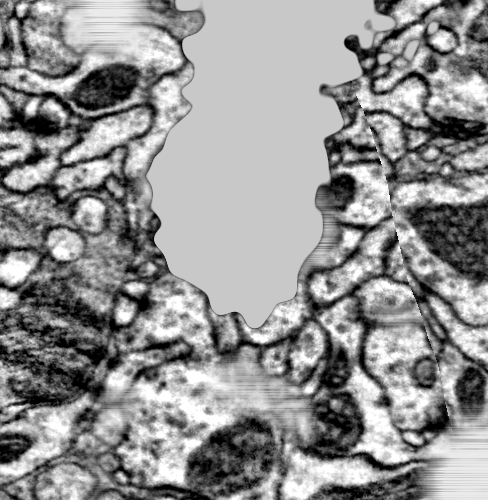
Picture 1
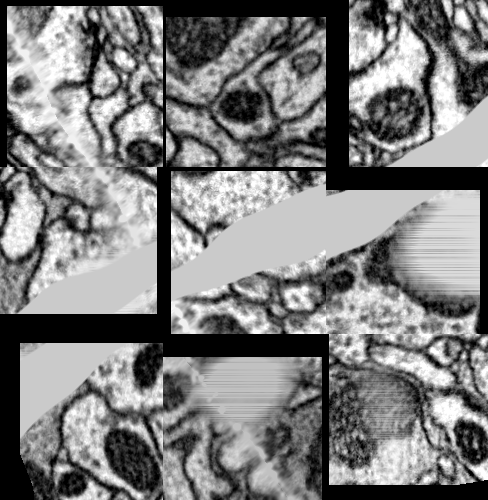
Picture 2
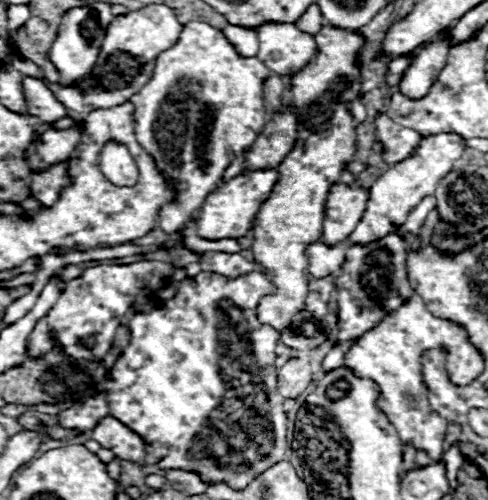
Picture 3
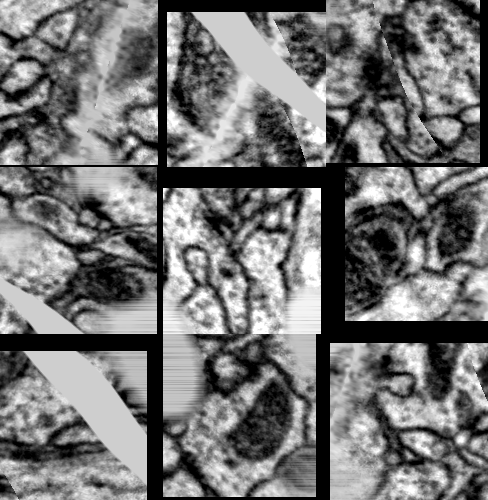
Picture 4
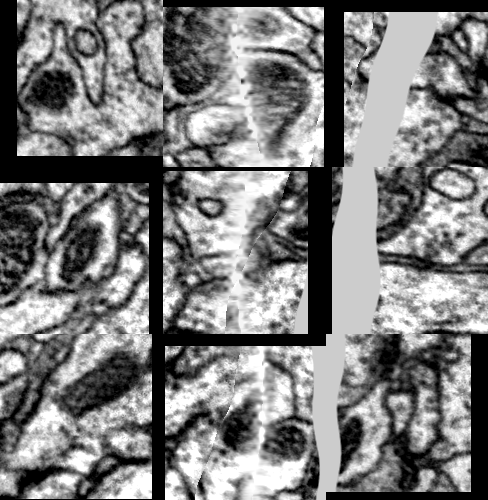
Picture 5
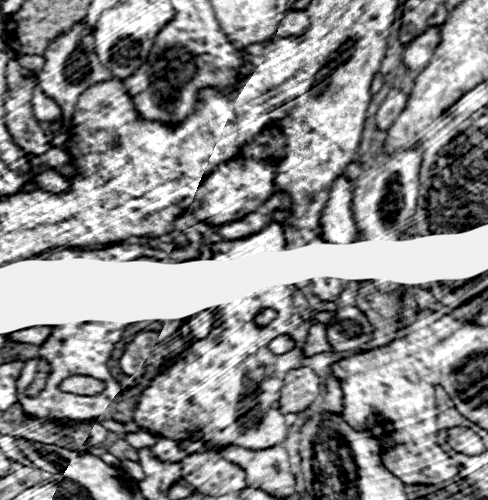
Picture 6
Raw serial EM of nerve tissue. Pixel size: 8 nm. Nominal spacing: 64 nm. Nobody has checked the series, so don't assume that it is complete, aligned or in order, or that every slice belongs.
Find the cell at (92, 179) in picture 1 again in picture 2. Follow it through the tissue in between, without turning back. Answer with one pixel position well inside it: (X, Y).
(209, 486)

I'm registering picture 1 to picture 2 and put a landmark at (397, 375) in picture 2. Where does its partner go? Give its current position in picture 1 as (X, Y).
(94, 385)

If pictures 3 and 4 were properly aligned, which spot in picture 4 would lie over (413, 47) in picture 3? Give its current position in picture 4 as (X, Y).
(27, 109)

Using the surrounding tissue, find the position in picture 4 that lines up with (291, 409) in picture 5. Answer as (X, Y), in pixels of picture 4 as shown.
(302, 437)

